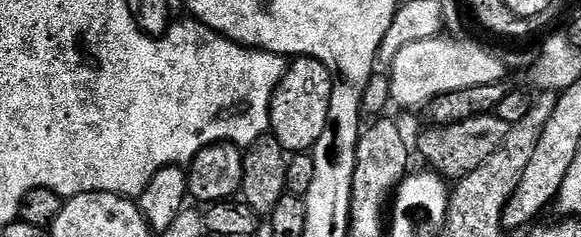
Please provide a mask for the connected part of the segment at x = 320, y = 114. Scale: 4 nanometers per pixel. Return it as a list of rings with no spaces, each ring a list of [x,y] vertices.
[[[301,56],[293,59],[287,65],[284,76],[280,79],[280,85],[276,93],[272,95],[272,109],[270,110],[270,132],[276,141],[288,154],[308,154],[312,147],[322,138],[322,130],[328,125],[328,111],[330,110],[330,98],[334,87],[333,73],[322,62],[318,62],[313,56]]]

